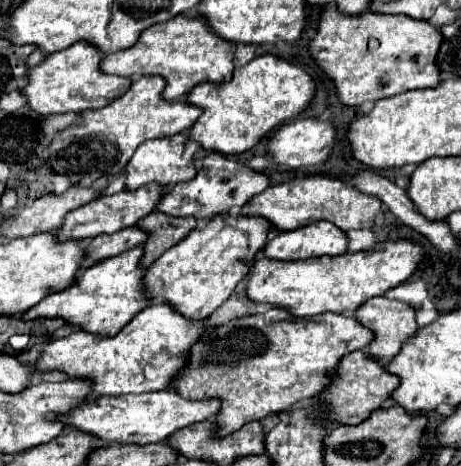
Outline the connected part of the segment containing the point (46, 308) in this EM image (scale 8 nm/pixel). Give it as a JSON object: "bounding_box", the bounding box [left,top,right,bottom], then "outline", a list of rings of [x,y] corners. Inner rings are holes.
{"bounding_box":[23,246,151,336],"outline":[[[135,246],[123,254],[117,254],[113,258],[105,258],[101,262],[95,262],[89,268],[81,268],[75,282],[67,290],[59,290],[51,296],[47,296],[43,302],[33,306],[23,314],[23,318],[67,318],[69,324],[79,324],[83,330],[93,334],[111,336],[117,330],[121,330],[129,320],[139,314],[143,308],[151,304],[151,296],[145,288],[145,272],[147,268],[141,264],[143,258],[143,246]]]}

